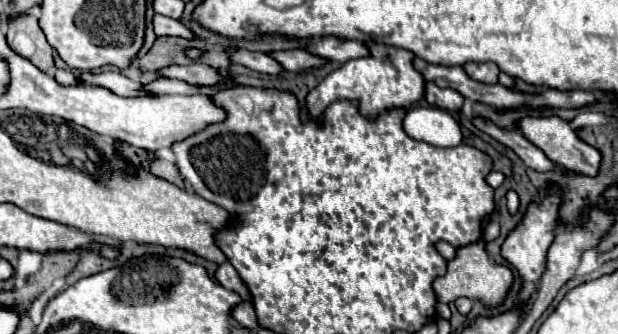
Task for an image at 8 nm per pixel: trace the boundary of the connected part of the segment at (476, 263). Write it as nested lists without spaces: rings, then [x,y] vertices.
[[[484,241],[472,243],[468,247],[460,247],[454,261],[448,261],[448,273],[434,281],[434,291],[440,303],[454,303],[458,297],[478,299],[484,307],[498,307],[504,303],[508,291],[512,289],[514,275],[506,265],[492,263],[492,259],[484,251]]]

